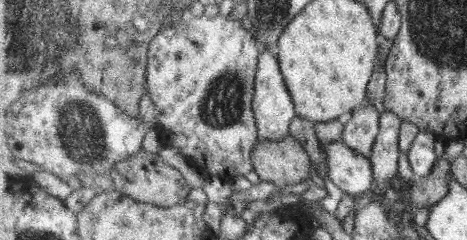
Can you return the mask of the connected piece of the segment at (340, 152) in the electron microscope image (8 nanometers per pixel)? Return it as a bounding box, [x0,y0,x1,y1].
[325,138,374,197]

